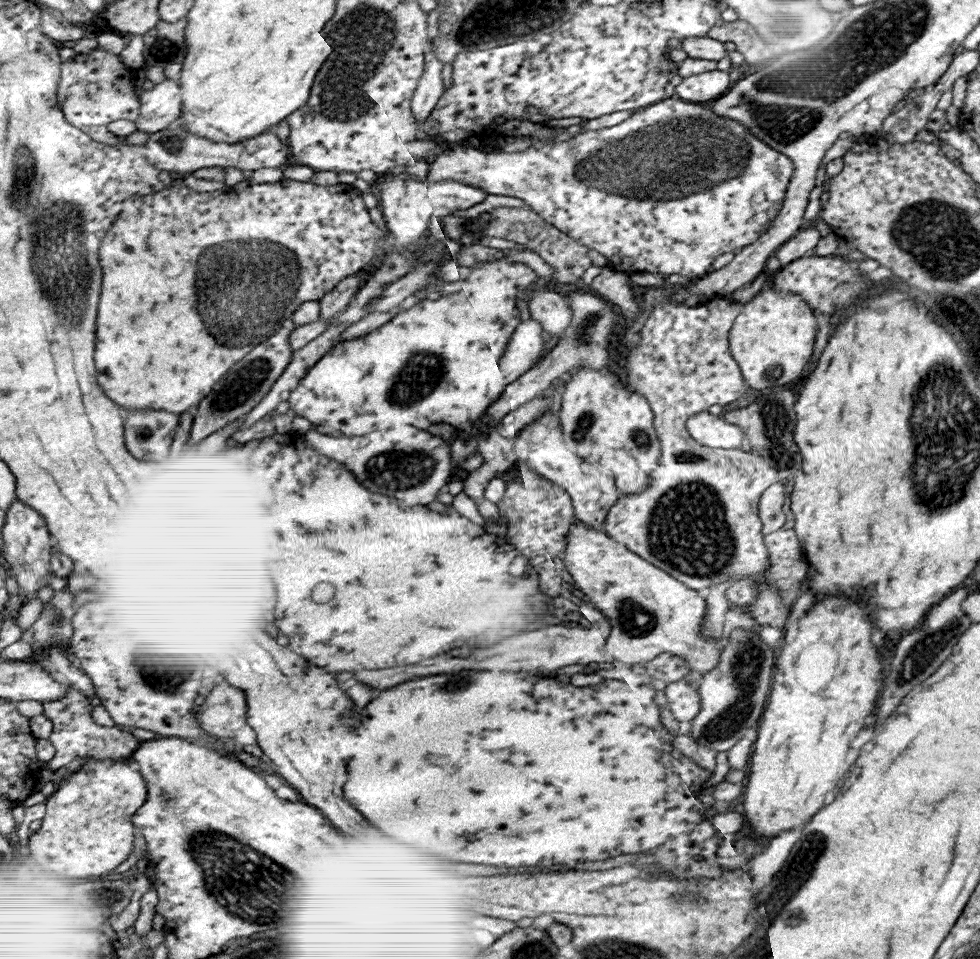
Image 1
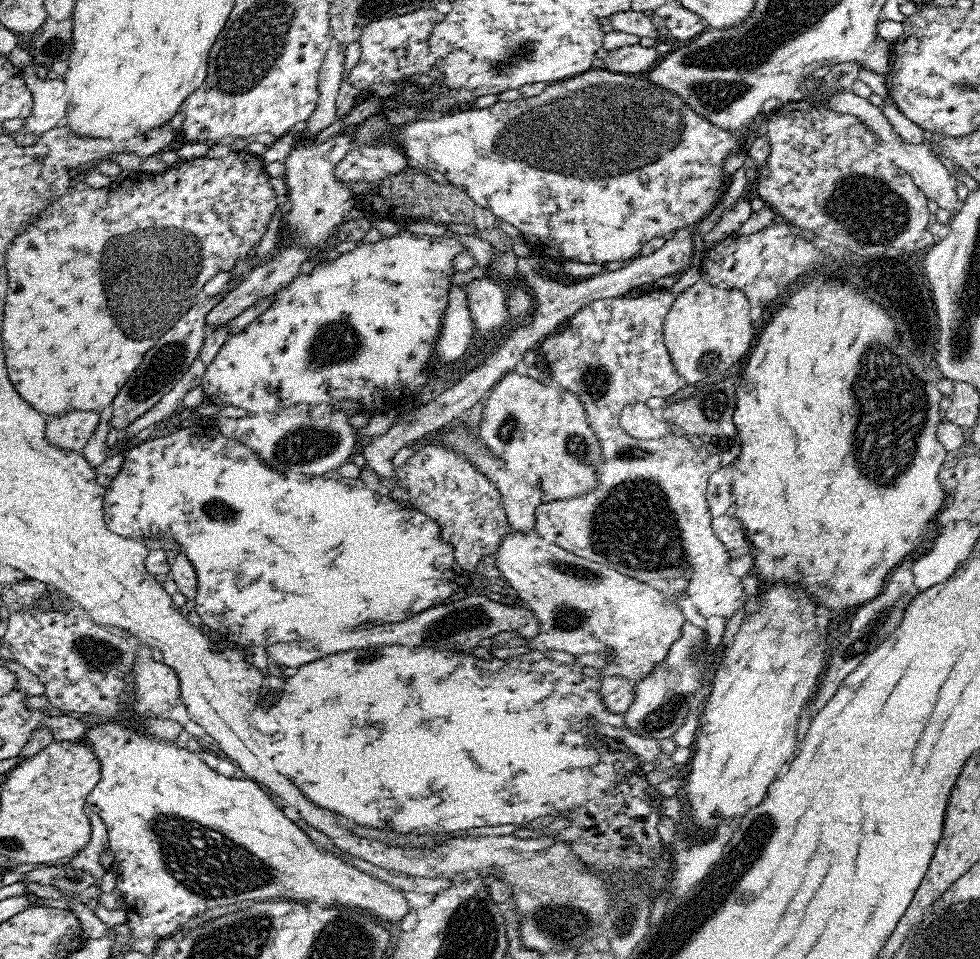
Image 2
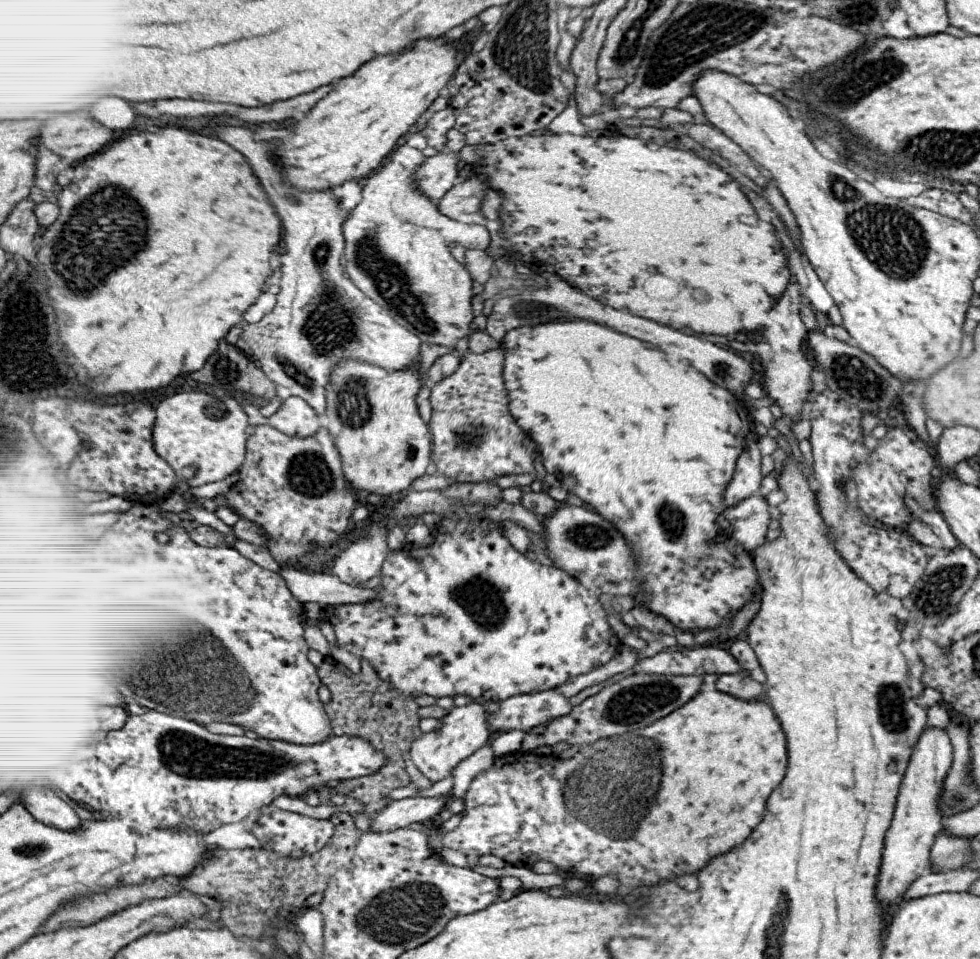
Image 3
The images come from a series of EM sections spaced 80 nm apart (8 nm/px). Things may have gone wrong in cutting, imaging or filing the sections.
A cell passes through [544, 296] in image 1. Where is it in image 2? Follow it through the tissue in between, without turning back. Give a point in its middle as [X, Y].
[488, 308]

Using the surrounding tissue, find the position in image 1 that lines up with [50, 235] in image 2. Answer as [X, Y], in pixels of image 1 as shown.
[146, 238]

